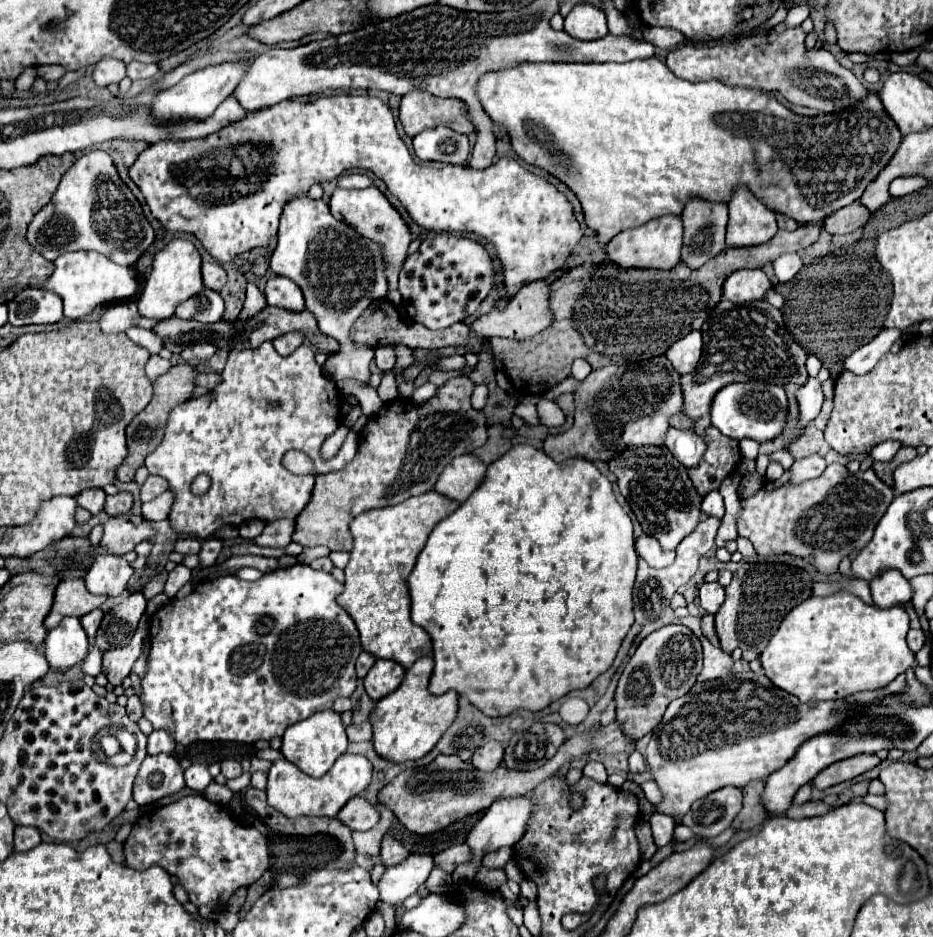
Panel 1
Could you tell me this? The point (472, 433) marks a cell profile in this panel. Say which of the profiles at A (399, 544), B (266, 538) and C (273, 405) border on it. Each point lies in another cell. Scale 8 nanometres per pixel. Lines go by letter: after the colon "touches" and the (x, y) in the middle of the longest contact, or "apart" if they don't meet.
A: touches (381, 507)
B: touches (293, 530)
C: touches (328, 472)

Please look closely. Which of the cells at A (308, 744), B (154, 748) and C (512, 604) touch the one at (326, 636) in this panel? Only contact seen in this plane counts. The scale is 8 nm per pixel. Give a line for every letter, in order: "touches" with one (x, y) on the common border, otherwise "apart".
A: touches (305, 719)
B: touches (168, 733)
C: apart

